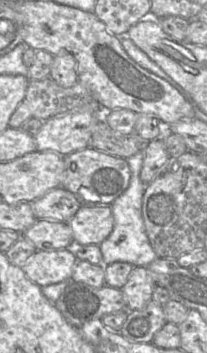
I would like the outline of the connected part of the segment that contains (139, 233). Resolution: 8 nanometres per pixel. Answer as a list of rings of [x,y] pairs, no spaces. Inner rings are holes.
[[[143,150],[126,159],[131,170],[131,179],[128,188],[112,204],[111,209],[114,217],[114,228],[111,234],[99,245],[102,253],[102,264],[107,266],[114,262],[127,262],[136,266],[147,267],[158,258],[153,250],[145,230],[142,216],[142,199],[145,186],[140,178],[143,165]]]

